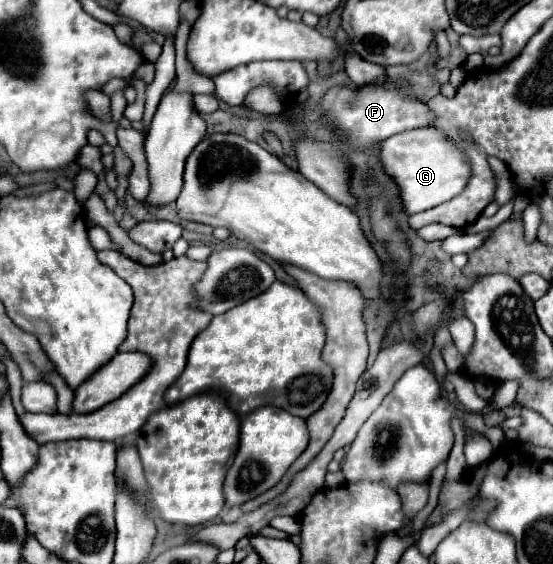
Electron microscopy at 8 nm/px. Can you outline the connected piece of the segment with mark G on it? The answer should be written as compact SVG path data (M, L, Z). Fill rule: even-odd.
M434 126L406 130L384 140L382 164L400 186L404 210L408 216L448 202L450 198L458 196L470 180L470 162L466 160L464 150L460 150Z

